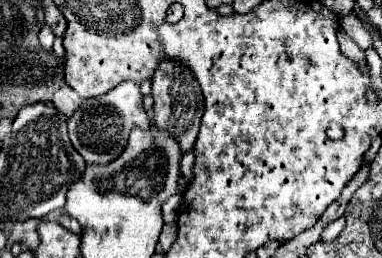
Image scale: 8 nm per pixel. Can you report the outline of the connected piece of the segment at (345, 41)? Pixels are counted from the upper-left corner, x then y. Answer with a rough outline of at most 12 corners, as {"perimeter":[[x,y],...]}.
{"perimeter":[[340,29],[338,41],[346,57],[366,61],[356,43]]}

